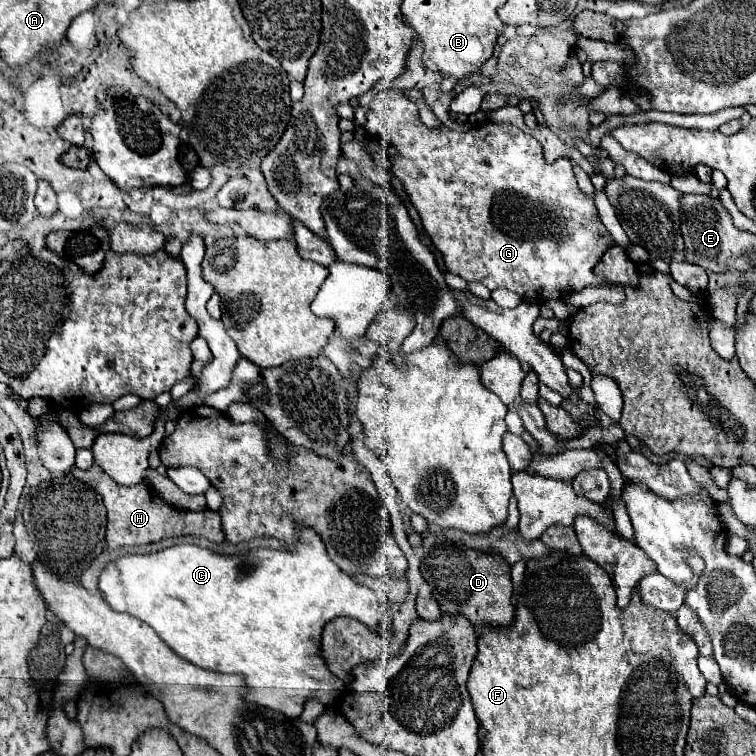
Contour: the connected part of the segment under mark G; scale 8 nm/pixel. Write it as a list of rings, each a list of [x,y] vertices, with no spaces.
[[[372,88],[365,94],[358,98],[359,105],[364,109],[368,109],[371,102],[371,110],[379,112],[381,116],[381,128],[379,128],[379,136],[383,138],[383,142],[387,144],[393,144],[397,150],[399,150],[399,156],[391,158],[391,164],[393,164],[393,174],[403,182],[405,186],[405,192],[409,194],[413,206],[417,208],[419,216],[421,216],[421,222],[423,222],[423,228],[425,232],[429,234],[433,246],[443,254],[443,262],[447,266],[449,272],[461,276],[463,280],[467,282],[481,282],[483,286],[487,286],[489,290],[497,290],[497,288],[507,288],[515,294],[519,294],[523,300],[529,300],[529,302],[545,302],[545,300],[563,300],[567,298],[571,292],[575,290],[581,290],[585,286],[607,286],[609,282],[601,276],[595,274],[595,266],[599,264],[601,256],[611,248],[615,246],[615,240],[613,236],[609,234],[609,230],[605,228],[605,224],[601,222],[599,214],[597,214],[597,208],[593,204],[593,200],[583,194],[577,186],[577,180],[575,180],[575,174],[571,170],[571,162],[565,160],[565,158],[557,158],[555,162],[547,162],[545,156],[543,156],[543,148],[541,144],[525,134],[523,130],[519,130],[517,126],[513,124],[497,124],[497,122],[487,122],[479,128],[473,128],[469,132],[457,132],[457,130],[451,130],[447,126],[441,126],[441,128],[427,128],[421,120],[419,120],[419,110],[415,106],[415,102],[411,102],[403,90],[394,90],[399,88],[391,88],[388,90],[378,90]]]

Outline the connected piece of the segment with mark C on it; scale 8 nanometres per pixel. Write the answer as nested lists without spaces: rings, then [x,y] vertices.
[[[303,524],[297,526],[297,542],[281,550],[257,548],[249,554],[225,556],[195,544],[179,544],[155,554],[127,554],[103,570],[99,588],[113,610],[127,612],[147,622],[181,658],[207,670],[243,674],[249,686],[247,700],[279,710],[287,714],[287,718],[301,716],[309,698],[329,706],[345,694],[347,684],[329,672],[321,656],[321,632],[329,620],[349,616],[363,620],[385,638],[391,636],[391,624],[383,618],[381,598],[371,588],[357,584],[347,572],[339,570],[329,558],[321,536]]]

